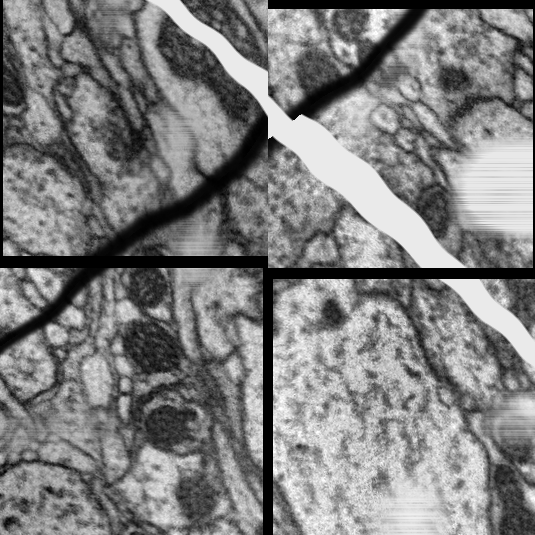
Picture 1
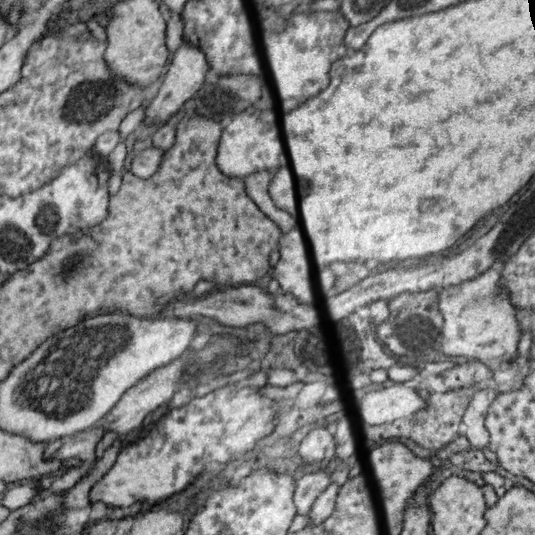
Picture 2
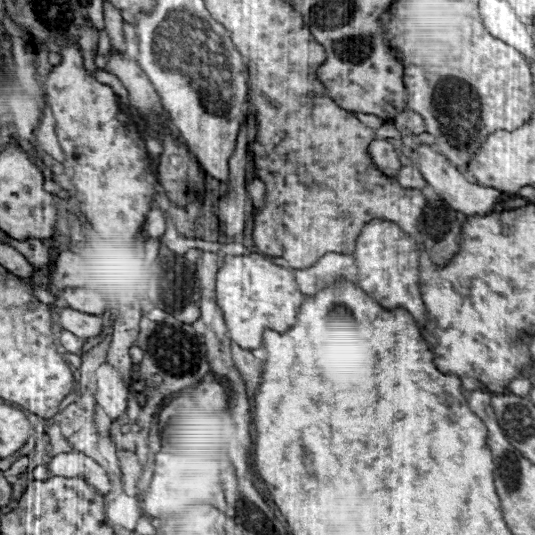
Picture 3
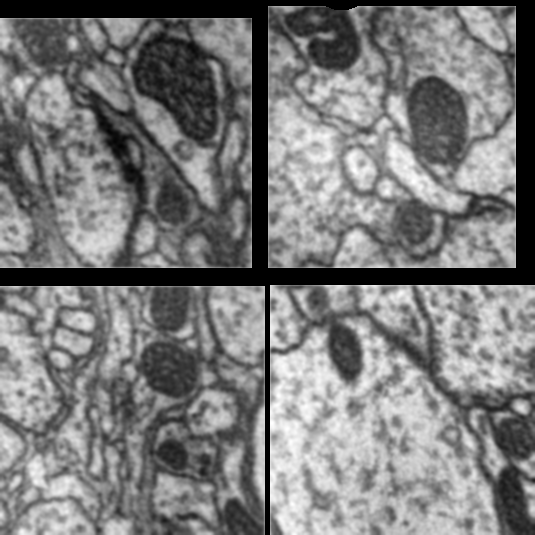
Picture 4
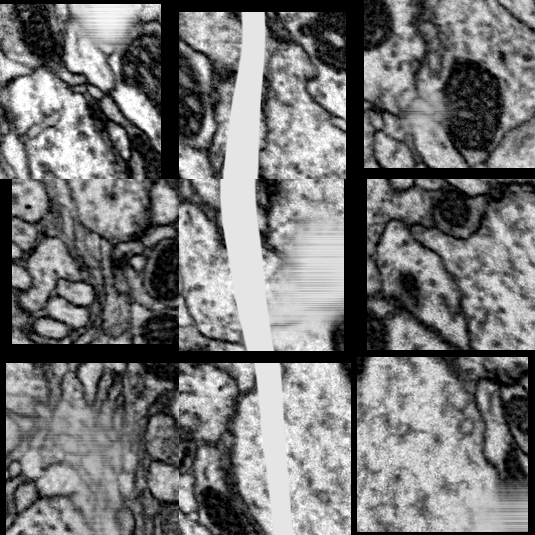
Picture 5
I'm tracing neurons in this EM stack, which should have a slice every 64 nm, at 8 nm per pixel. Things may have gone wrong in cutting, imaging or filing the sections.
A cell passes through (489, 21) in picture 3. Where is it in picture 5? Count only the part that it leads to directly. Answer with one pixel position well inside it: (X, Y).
(518, 1)

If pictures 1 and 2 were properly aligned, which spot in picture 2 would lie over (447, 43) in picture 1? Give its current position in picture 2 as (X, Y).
(50, 114)

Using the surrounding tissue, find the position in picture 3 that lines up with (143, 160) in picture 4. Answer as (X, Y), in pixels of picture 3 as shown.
(159, 142)

